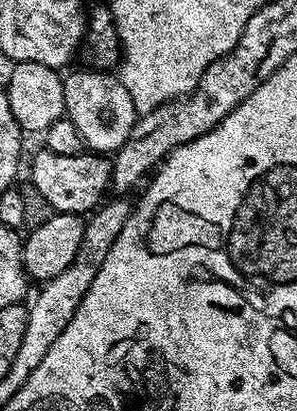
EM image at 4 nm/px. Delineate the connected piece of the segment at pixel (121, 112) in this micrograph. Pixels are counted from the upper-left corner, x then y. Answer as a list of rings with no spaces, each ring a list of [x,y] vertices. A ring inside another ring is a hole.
[[[80,68],[74,73],[66,72],[63,77],[65,116],[75,123],[79,135],[92,152],[112,155],[129,138],[133,124],[137,122],[139,115],[135,103],[131,103],[131,95],[127,87],[123,87],[120,76],[109,71]]]

